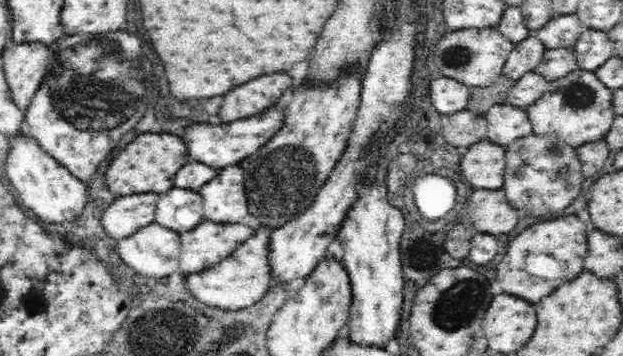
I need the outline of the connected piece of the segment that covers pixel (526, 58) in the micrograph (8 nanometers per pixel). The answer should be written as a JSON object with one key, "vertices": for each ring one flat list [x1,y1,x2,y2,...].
{"vertices":[[536,34,526,37,515,44,515,48,509,53,502,74,510,79,519,80,526,72,536,71,546,50,546,46]]}

